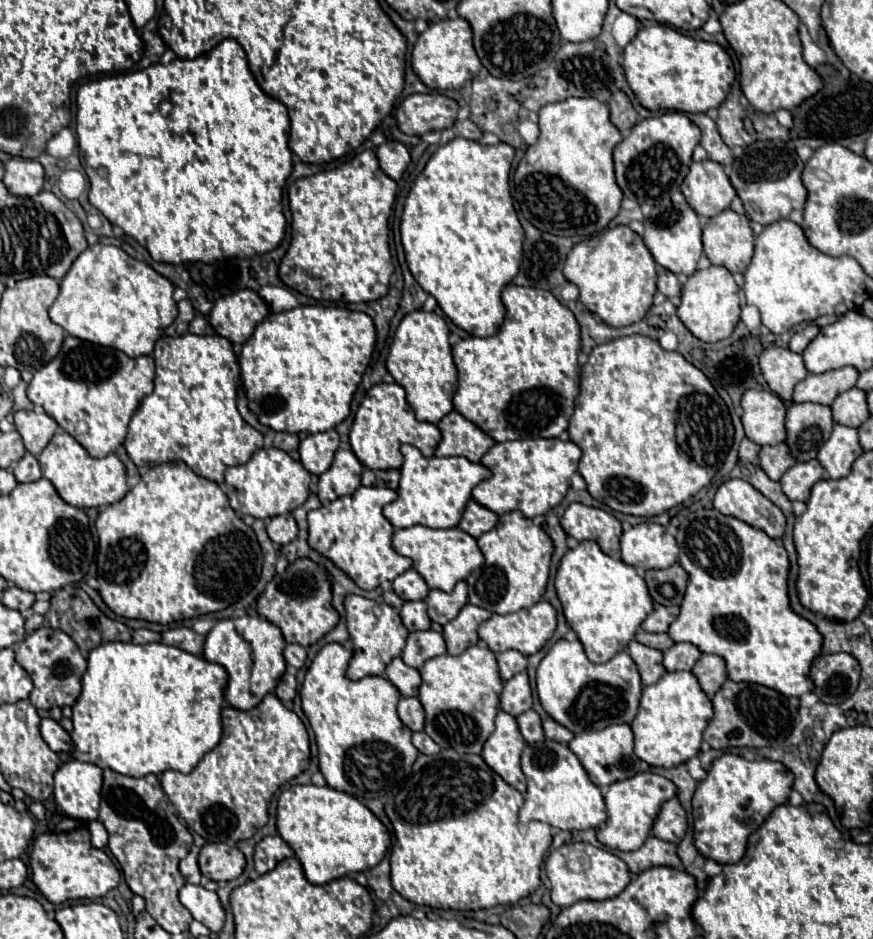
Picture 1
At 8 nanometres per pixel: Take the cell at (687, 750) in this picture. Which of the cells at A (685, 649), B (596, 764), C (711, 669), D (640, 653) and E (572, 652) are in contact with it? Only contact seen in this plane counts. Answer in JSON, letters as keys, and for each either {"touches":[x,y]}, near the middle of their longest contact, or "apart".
{"A":{"touches":[678,670]},"B":{"touches":[633,743]},"C":{"touches":[699,684]},"D":{"touches":[654,682]},"E":{"touches":[638,705]}}

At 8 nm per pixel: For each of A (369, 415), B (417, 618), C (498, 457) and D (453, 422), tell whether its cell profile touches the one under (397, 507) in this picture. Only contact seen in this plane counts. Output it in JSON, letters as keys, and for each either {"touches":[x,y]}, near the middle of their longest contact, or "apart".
{"A":{"touches":[412,446]},"B":"apart","C":{"touches":[482,480]},"D":{"touches":[458,456]}}

